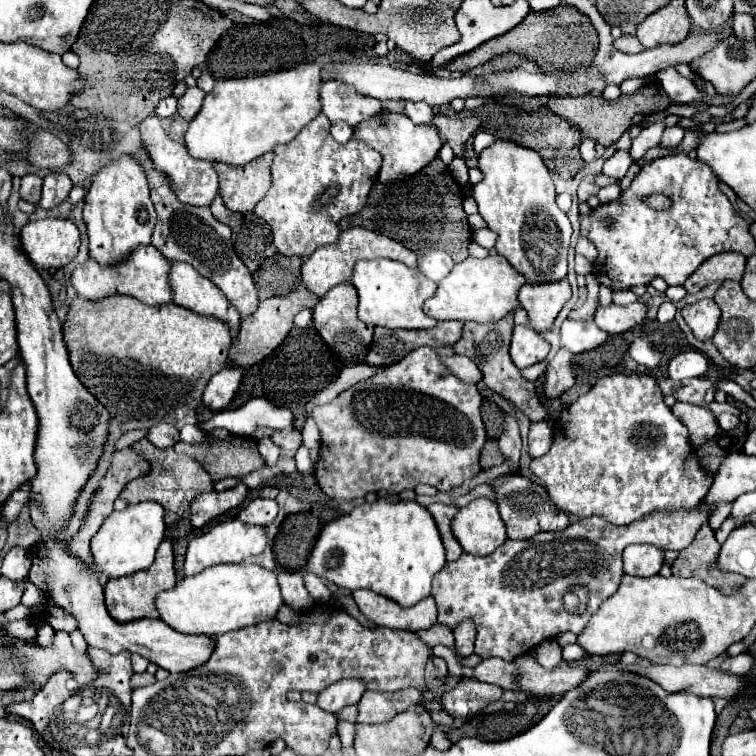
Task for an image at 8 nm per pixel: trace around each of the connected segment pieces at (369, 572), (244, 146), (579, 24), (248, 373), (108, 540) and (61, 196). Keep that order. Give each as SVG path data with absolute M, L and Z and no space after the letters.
M376 500L372 504L364 502L362 506L356 506L348 516L342 516L326 524L316 540L316 546L312 548L306 570L328 578L336 586L348 590L366 588L394 600L402 608L408 608L418 604L422 598L430 596L434 576L438 574L438 570L442 570L444 564L446 564L446 552L436 522L424 506L420 506L418 502Z
M300 64L290 70L280 70L272 74L260 74L250 78L228 78L216 80L212 92L206 94L200 112L190 120L186 130L184 142L194 158L210 160L210 162L224 162L230 166L244 166L254 158L272 152L278 144L286 144L298 136L298 132L310 124L320 114L320 68L316 64Z
M560 4L552 10L530 12L522 24L518 24L516 28L506 32L504 36L498 36L498 38L490 40L488 44L482 44L482 48L476 48L474 52L468 52L466 56L462 56L458 60L452 60L448 64L448 68L452 72L456 70L456 72L464 74L476 66L490 62L494 56L500 56L506 52L516 52L520 56L534 58L542 66L542 70L566 70L566 72L570 72L570 70L576 70L576 68L590 64L590 60L596 56L596 50L598 50L598 36L596 36L594 26L590 24L588 16L578 12L574 6Z
M294 328L286 340L262 362L244 370L244 378L240 390L228 408L240 408L244 402L252 398L268 398L276 406L290 408L292 412L302 410L304 404L322 388L332 384L342 370L342 362L332 354L332 350L324 344L320 334L314 328Z
M140 502L140 504L130 504L122 512L112 512L96 536L92 538L92 556L94 562L102 572L108 574L108 578L120 578L128 576L140 570L148 570L154 562L154 554L164 540L166 524L164 524L164 508L158 502Z
M50 172L44 178L44 186L42 186L42 198L40 198L40 206L42 208L54 208L60 202L64 202L68 198L72 190L72 180L68 178L66 172Z

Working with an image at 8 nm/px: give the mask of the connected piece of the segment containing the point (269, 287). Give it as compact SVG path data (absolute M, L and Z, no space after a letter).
M282 254L270 256L252 274L254 284L258 288L258 296L270 298L296 290L302 284L300 266L302 266L302 258L286 258Z

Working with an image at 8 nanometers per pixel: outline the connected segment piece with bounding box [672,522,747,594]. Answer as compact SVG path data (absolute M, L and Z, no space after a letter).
M706 522L696 534L694 542L686 546L672 564L672 574L676 576L698 576L706 584L720 588L723 594L730 594L733 588L742 585L747 578L732 572L720 572L714 568L720 544L714 538L714 530Z

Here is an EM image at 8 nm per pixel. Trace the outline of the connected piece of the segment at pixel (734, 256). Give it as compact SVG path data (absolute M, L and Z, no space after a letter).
M724 252L716 254L710 260L704 260L704 264L684 282L686 292L698 292L700 288L716 282L716 280L740 280L746 268L746 256L738 252Z

